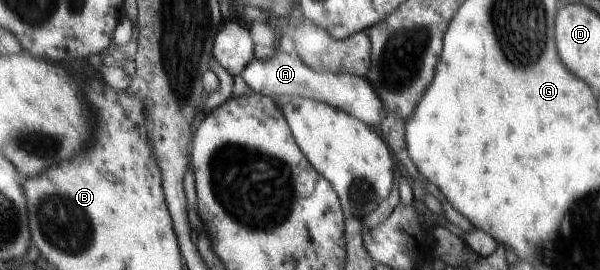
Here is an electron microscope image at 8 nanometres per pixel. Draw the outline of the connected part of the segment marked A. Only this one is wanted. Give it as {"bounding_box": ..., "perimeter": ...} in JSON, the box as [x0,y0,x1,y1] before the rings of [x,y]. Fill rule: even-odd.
{"bounding_box":[241,46,386,126],"perimeter":[[[277,46],[275,52],[267,60],[252,59],[247,69],[241,74],[252,92],[271,96],[273,99],[280,95],[302,96],[320,100],[348,112],[348,115],[363,120],[369,126],[380,125],[386,117],[385,105],[380,95],[368,79],[349,73],[335,74],[332,72],[317,72],[300,59],[296,53],[284,52]]]}

